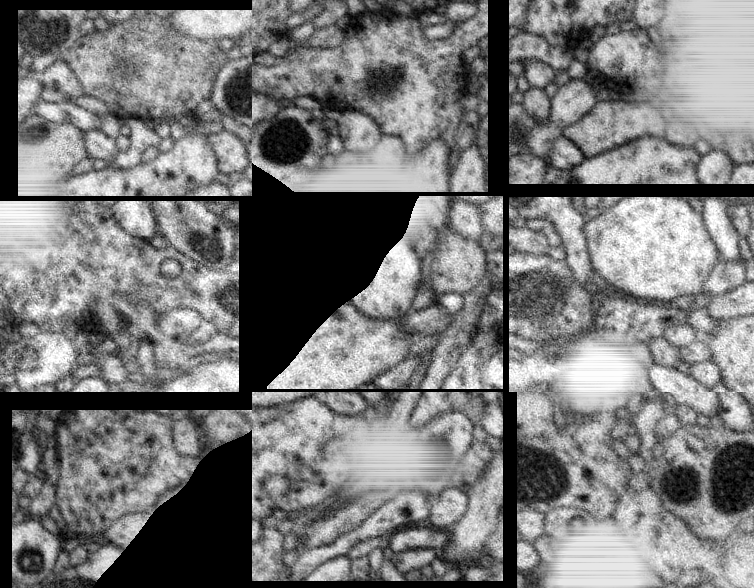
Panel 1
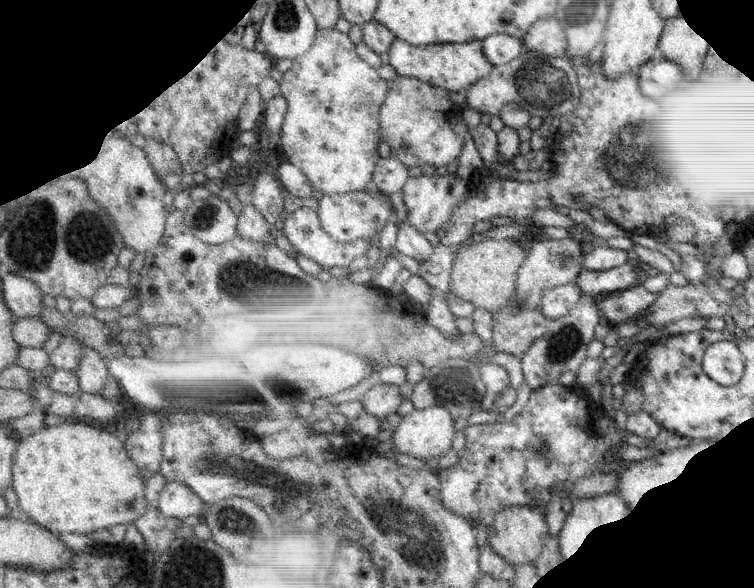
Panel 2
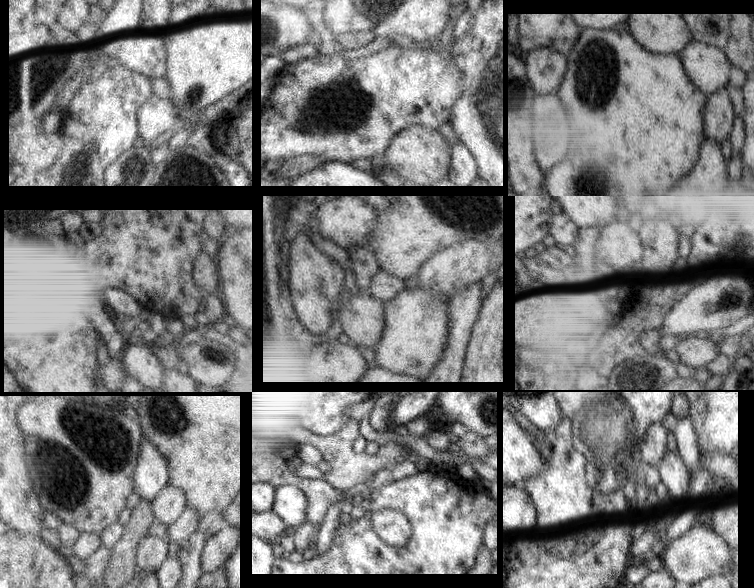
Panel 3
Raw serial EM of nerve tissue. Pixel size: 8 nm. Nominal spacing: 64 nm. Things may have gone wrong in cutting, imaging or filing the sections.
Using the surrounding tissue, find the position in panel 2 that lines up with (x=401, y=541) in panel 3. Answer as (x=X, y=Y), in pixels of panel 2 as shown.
(x=727, y=380)

